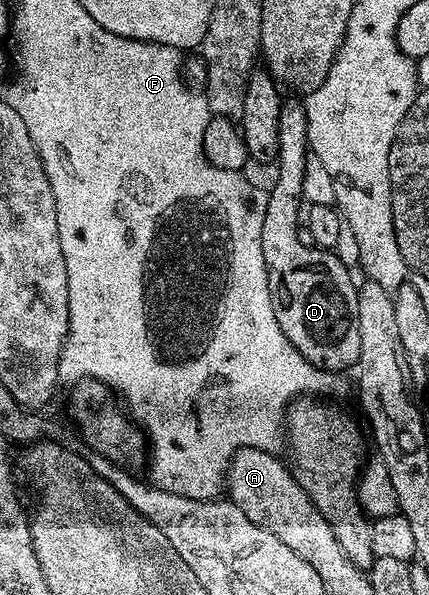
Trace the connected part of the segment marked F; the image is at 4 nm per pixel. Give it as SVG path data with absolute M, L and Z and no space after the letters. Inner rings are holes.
M107 30L105 34L100 34L100 46L96 46L96 102L92 102L92 114L88 114L88 110L80 110L80 106L84 106L84 102L80 102L80 98L84 98L84 94L88 94L88 86L84 86L84 82L88 82L88 54L84 54L84 50L80 50L80 58L76 58L76 66L80 66L80 78L76 78L76 82L80 82L80 86L76 86L76 114L48 114L48 118L64 118L64 122L52 122L52 126L60 126L60 130L56 130L56 134L52 134L52 130L44 130L44 134L36 134L34 144L38 156L44 165L46 176L50 180L50 188L54 192L54 208L58 216L58 240L62 244L62 260L66 260L66 284L68 285L68 311L70 312L70 320L68 321L68 340L64 344L64 352L60 356L60 377L68 384L75 384L85 380L95 380L104 382L113 391L120 390L119 397L132 405L132 410L138 417L144 421L143 429L146 431L147 441L152 446L152 478L151 481L159 486L161 490L168 490L172 494L181 494L187 498L216 498L221 493L222 487L226 482L228 473L228 463L235 456L237 450L242 450L246 446L260 446L260 433L265 430L266 433L272 434L276 430L276 425L281 425L282 419L285 417L286 411L297 398L301 396L324 396L320 394L336 394L340 390L341 375L336 372L327 370L319 370L314 364L307 362L302 356L302 352L298 352L298 348L294 348L294 344L290 344L290 340L286 340L286 332L282 332L282 328L278 328L278 316L274 316L274 304L270 296L270 284L268 283L268 269L266 268L266 260L262 256L262 220L266 220L266 204L268 203L267 193L262 189L259 190L252 182L247 182L245 176L238 170L223 170L217 166L211 166L207 158L204 157L204 133L206 132L206 124L213 118L213 113L208 109L208 100L203 93L200 94L196 90L191 90L184 83L184 78L180 75L180 69L184 66L185 55L161 42L147 42L146 40L138 40L137 38L123 38L114 32Z

